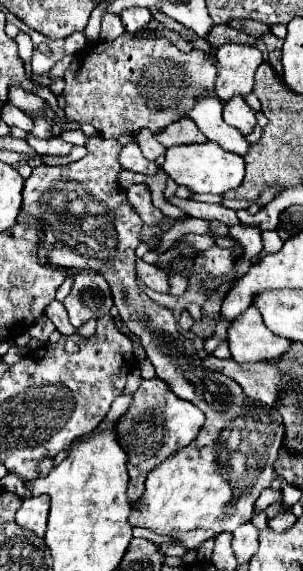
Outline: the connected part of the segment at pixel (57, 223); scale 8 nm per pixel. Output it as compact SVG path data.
M96 134L96 136L86 138L86 156L82 160L72 162L68 166L46 166L46 164L34 166L30 178L24 180L22 212L32 214L42 224L46 238L40 248L40 258L46 256L52 266L78 268L78 270L88 268L88 270L100 272L106 278L106 282L112 288L114 306L118 308L122 322L128 326L130 332L134 332L142 340L142 348L146 356L150 358L150 362L154 364L156 376L168 382L170 390L178 398L192 402L204 412L206 422L198 438L190 442L186 448L174 452L166 462L162 462L158 468L154 468L148 474L142 506L140 510L134 508L128 520L132 526L142 526L156 534L174 536L180 540L182 546L196 548L208 538L214 538L222 532L232 532L240 524L250 522L256 498L260 496L262 490L270 488L272 480L276 478L274 464L278 460L278 450L284 440L282 416L278 416L278 412L270 406L254 404L254 400L250 400L234 380L218 372L210 372L208 368L202 368L202 360L196 356L192 342L180 334L180 328L172 316L172 310L150 300L138 288L136 272L134 272L134 262L136 262L134 250L140 244L138 232L142 228L142 220L138 212L134 210L134 206L128 202L126 190L118 182L118 174L122 172L122 166L118 162L120 150L122 150L120 140L104 138Z

